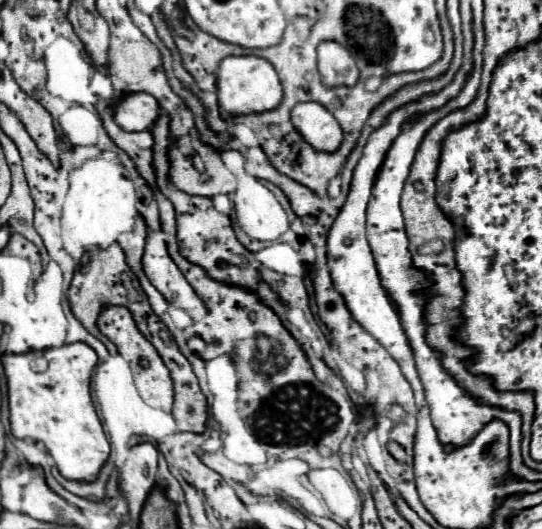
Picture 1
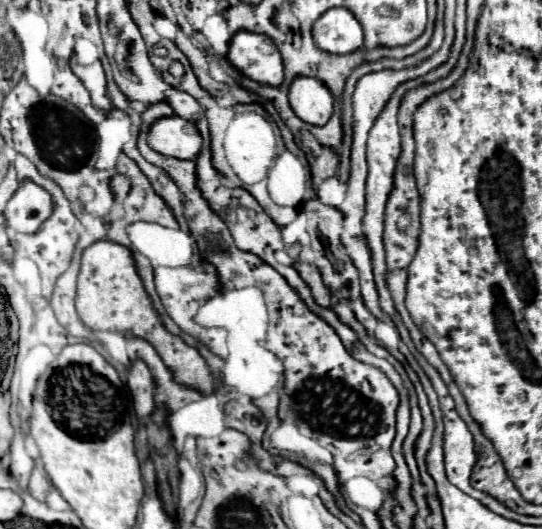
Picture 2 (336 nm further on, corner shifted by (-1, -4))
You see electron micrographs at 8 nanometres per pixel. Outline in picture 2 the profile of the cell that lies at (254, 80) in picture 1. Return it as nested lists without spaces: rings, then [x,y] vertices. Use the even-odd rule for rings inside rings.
[[[238,30],[230,40],[228,60],[256,82],[270,86],[282,84],[282,56],[266,34]]]

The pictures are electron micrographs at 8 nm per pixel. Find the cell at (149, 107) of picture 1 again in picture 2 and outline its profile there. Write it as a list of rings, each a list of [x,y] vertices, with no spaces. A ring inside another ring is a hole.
[[[180,116],[160,118],[148,132],[148,146],[164,156],[196,160],[202,148],[202,136],[192,122]]]

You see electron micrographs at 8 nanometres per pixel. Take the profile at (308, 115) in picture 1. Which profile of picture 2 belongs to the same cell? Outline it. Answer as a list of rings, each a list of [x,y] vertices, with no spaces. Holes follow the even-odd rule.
[[[296,76],[290,84],[290,106],[308,124],[324,126],[332,116],[332,92],[312,76]]]

